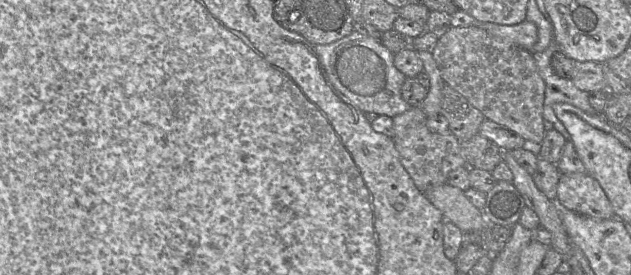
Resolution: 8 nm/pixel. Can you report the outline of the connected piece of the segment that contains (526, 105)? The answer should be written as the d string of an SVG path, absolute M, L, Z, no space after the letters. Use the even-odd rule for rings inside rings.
M471 25L468 27L450 27L438 39L432 56L444 83L464 96L482 112L485 119L507 127L525 140L541 144L545 135L543 109L546 84L539 74L533 52L509 40L491 35L477 25Z

